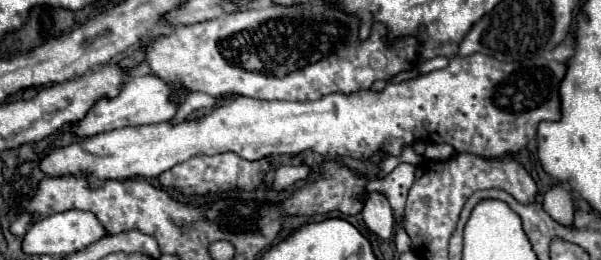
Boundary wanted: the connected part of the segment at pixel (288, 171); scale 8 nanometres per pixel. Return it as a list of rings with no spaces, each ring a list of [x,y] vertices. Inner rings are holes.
[[[307,164],[299,166],[279,166],[275,170],[275,186],[277,188],[289,188],[299,180],[307,180],[311,176],[311,168]]]

